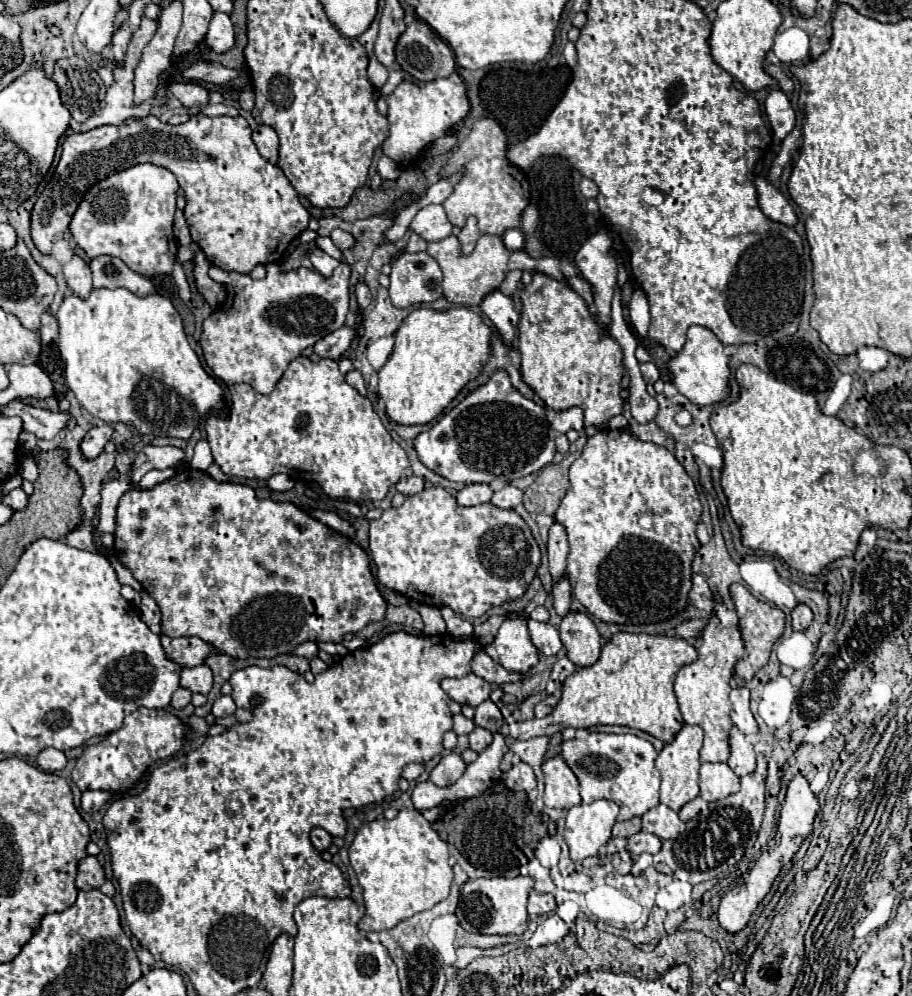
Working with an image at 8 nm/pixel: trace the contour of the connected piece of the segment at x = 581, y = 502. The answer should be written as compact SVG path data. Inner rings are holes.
M600 430L588 438L582 456L570 466L570 490L554 514L568 534L570 554L566 574L572 584L572 596L580 600L590 614L614 624L650 624L674 616L688 604L692 584L690 564L700 548L694 534L700 512L702 506L694 482L672 452L642 442L624 430ZM642 512L656 512L652 530L638 526Z

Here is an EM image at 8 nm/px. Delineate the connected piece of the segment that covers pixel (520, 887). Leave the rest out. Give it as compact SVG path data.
M530 876L516 878L478 878L468 880L460 888L460 902L456 908L458 922L468 932L480 934L522 934L528 928L526 900L534 880Z

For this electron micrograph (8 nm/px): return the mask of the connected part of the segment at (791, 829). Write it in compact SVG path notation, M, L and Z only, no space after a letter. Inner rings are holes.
M794 776L788 784L788 792L786 792L786 800L782 804L782 810L780 810L780 826L776 828L776 834L774 838L768 842L768 848L760 854L760 858L756 860L754 868L750 870L750 876L748 876L748 882L746 884L738 884L734 886L728 894L722 896L720 900L720 906L718 906L718 920L720 920L720 926L726 928L728 932L740 932L748 920L750 920L750 914L756 910L756 906L762 902L762 898L770 892L770 886L774 882L774 878L778 876L782 864L786 860L790 860L798 848L802 846L802 842L810 836L812 832L812 824L814 824L814 816L818 814L820 810L820 804L818 804L818 798L816 794L810 790L810 784L804 776Z

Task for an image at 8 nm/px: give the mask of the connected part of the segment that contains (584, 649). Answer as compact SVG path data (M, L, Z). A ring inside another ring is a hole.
M570 612L562 618L560 638L568 658L576 666L592 666L600 658L600 634L592 618L584 612Z

